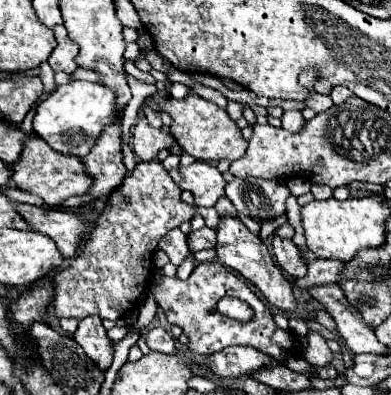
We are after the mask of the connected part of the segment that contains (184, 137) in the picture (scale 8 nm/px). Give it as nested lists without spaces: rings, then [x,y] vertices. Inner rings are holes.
[[[193,89],[185,95],[185,99],[181,99],[181,101],[169,99],[169,101],[163,101],[161,107],[173,119],[171,133],[175,137],[175,141],[179,143],[179,147],[183,151],[193,155],[195,159],[203,159],[203,161],[229,159],[229,161],[235,161],[237,157],[245,155],[247,141],[243,139],[241,129],[237,127],[237,123],[227,115],[227,111],[223,107],[219,107],[211,101],[205,101]]]

